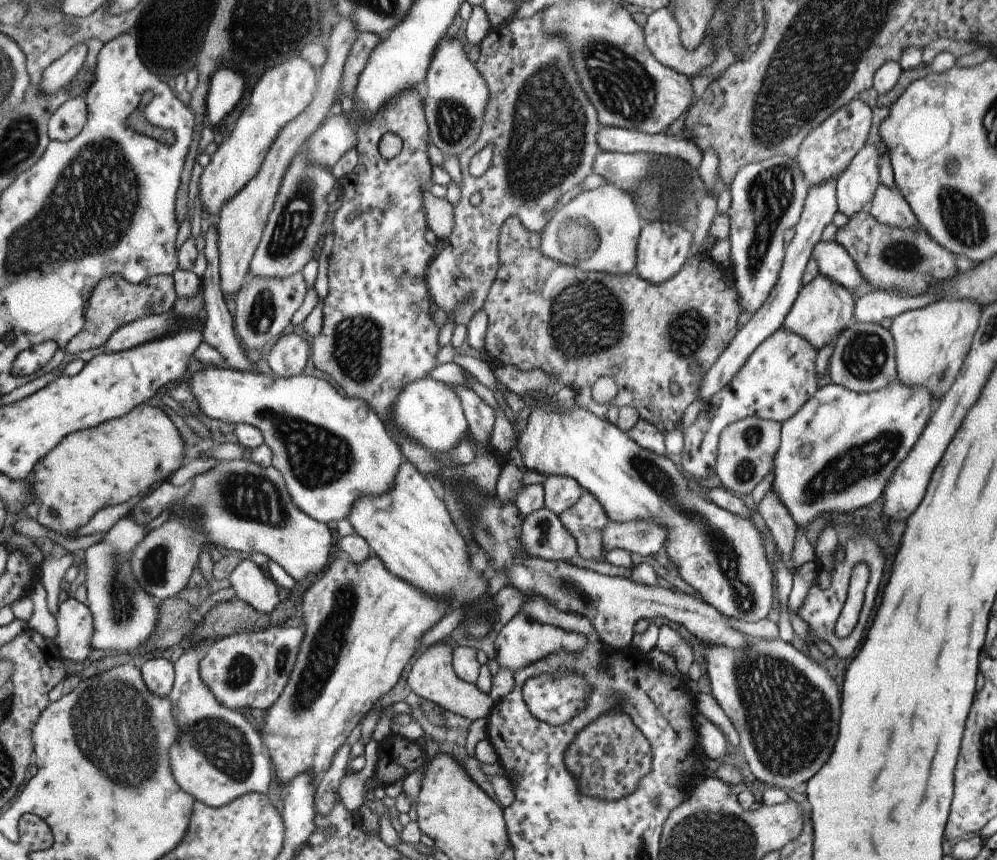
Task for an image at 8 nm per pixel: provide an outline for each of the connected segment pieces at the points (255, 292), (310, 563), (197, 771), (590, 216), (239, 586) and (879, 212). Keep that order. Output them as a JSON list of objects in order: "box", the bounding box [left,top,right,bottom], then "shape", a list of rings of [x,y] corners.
[{"box":[232,271,305,350],"shape":[[[301,271],[283,278],[275,277],[256,277],[251,273],[244,276],[239,290],[235,294],[235,314],[233,314],[232,323],[234,330],[242,344],[244,350],[255,348],[259,350],[267,349],[267,345],[273,344],[289,324],[293,312],[299,308],[305,294],[305,281],[301,276]]]},{"box":[128,459,331,600],"shape":[[[233,459],[219,463],[204,474],[195,475],[191,492],[181,500],[190,513],[197,513],[195,525],[183,525],[176,520],[166,520],[158,528],[144,534],[130,550],[128,563],[137,584],[150,596],[165,600],[176,596],[187,584],[193,567],[198,562],[199,552],[207,545],[215,544],[237,552],[261,552],[283,568],[294,581],[303,580],[317,572],[323,572],[329,560],[331,534],[325,523],[301,512],[289,496],[281,473],[270,464],[260,467],[251,460]]]},{"box":[166,642,271,807],"shape":[[[210,642],[196,643],[195,647],[191,646],[172,664],[174,679],[166,698],[171,705],[170,711],[177,732],[168,750],[168,763],[175,784],[178,784],[183,792],[205,806],[222,807],[238,796],[251,791],[265,795],[267,786],[271,782],[271,763],[259,734],[249,725],[249,722],[237,710],[220,705],[200,679],[198,662],[210,644]]]},{"box":[539,182,642,275],"shape":[[[606,182],[592,190],[579,191],[575,197],[553,212],[540,232],[539,250],[546,257],[584,271],[610,275],[635,273],[636,242],[642,224],[632,198],[621,188]]]},{"box":[228,559,280,614],"shape":[[[251,559],[240,560],[231,571],[228,580],[237,598],[259,612],[269,614],[280,602],[277,599],[274,581],[263,574],[259,565]]]},{"box":[866,183,918,229],"shape":[[[881,183],[874,190],[874,195],[866,207],[868,213],[879,223],[902,229],[918,225],[909,205],[898,193],[897,188],[888,189]]]}]

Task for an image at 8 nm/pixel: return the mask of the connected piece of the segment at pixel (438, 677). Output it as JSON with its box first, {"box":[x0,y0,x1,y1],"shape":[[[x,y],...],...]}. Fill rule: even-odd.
{"box":[406,642,493,721],"shape":[[[446,642],[429,645],[426,650],[415,658],[407,674],[406,683],[411,691],[417,696],[431,700],[444,708],[445,712],[452,712],[462,717],[470,718],[472,721],[477,718],[486,718],[493,705],[488,695],[482,693],[474,684],[461,680],[454,672],[451,664],[452,650]]]}

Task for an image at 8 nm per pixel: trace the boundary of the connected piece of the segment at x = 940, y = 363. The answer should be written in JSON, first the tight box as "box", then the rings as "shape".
{"box":[891,299,981,412],"shape":[[[935,299],[921,308],[911,309],[892,318],[891,333],[896,362],[896,379],[910,387],[923,387],[932,397],[932,412],[954,383],[963,359],[970,349],[978,325],[981,307],[961,299]]]}

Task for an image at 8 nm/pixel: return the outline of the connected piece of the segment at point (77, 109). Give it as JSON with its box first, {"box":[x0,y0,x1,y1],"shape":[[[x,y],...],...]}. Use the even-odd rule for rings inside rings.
{"box":[47,97,86,141],"shape":[[[81,97],[67,99],[52,112],[47,125],[51,141],[71,140],[83,128],[86,121],[86,104]]]}

